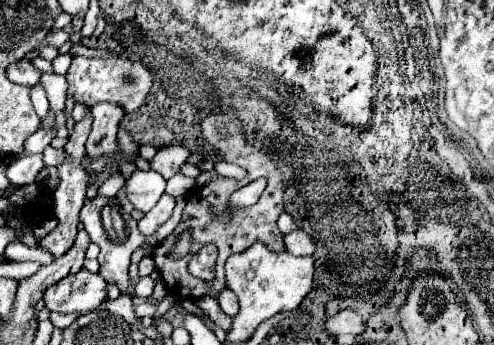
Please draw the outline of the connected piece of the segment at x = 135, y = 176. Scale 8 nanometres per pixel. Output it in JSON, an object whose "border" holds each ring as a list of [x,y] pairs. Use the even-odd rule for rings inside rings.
{"border":[[[134,170],[122,186],[126,198],[134,204],[134,208],[142,212],[148,212],[156,204],[156,200],[160,200],[164,188],[166,180],[154,170]]]}

